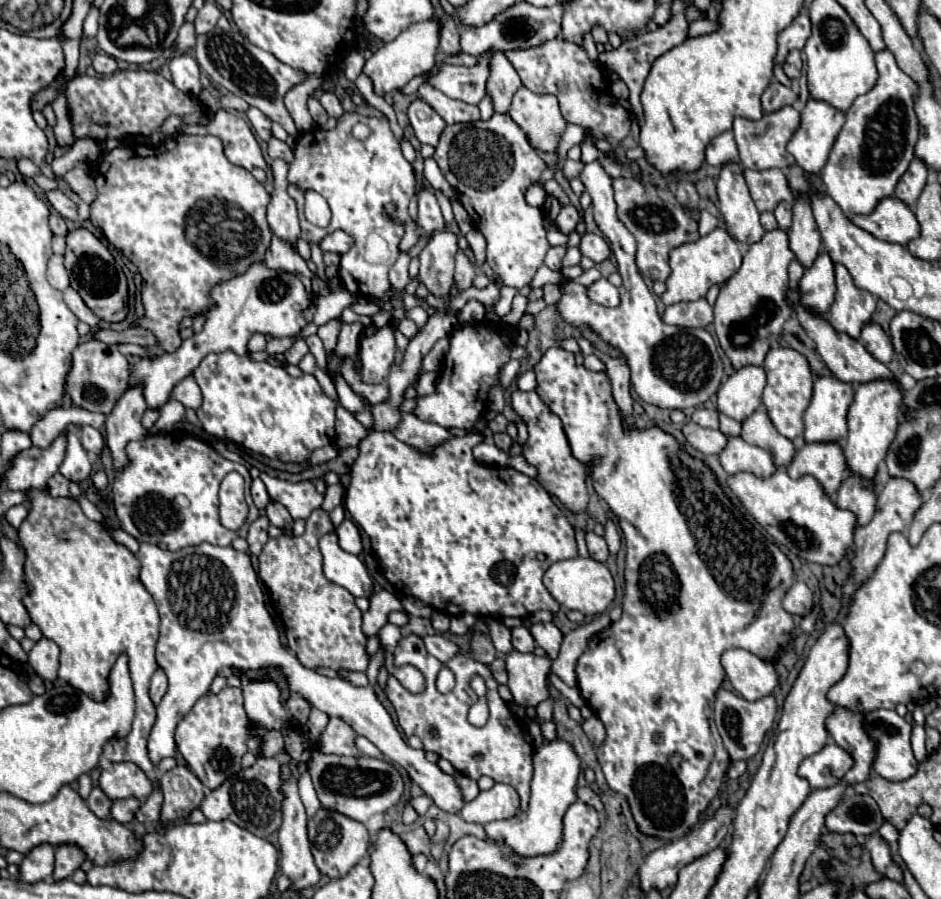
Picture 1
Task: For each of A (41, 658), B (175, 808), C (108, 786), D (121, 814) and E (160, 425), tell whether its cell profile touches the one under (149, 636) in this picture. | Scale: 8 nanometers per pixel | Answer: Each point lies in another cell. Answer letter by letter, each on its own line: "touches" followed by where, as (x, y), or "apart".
A: touches (58, 655)
B: touches (163, 797)
C: touches (142, 772)
D: touches (137, 808)
E: apart

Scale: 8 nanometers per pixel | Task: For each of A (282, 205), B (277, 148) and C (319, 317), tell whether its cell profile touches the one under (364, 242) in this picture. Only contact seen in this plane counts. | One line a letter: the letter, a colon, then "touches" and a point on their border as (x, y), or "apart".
A: touches (293, 199)
B: touches (294, 156)
C: touches (352, 293)

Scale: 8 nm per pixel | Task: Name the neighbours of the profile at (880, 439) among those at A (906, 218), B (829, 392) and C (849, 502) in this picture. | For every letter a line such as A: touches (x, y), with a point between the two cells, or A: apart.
A: apart
B: touches (846, 416)
C: touches (860, 479)

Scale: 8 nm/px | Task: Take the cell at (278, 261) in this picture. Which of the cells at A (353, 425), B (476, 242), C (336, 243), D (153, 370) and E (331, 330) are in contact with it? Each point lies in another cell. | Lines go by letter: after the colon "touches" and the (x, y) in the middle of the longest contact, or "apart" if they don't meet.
A: apart
B: apart
C: apart
D: touches (278, 269)
E: apart

